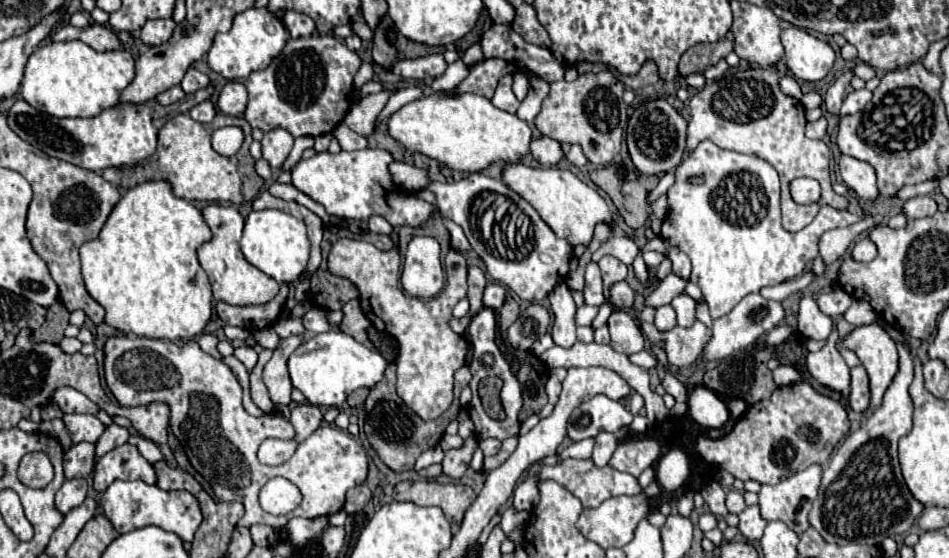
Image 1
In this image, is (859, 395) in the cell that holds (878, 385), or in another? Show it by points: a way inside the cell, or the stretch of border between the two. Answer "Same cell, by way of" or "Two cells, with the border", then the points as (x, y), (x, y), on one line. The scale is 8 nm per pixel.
Two cells, with the border (848, 409), (856, 412), (864, 412), (869, 409), (871, 401), (869, 377), (866, 369), (860, 364)

